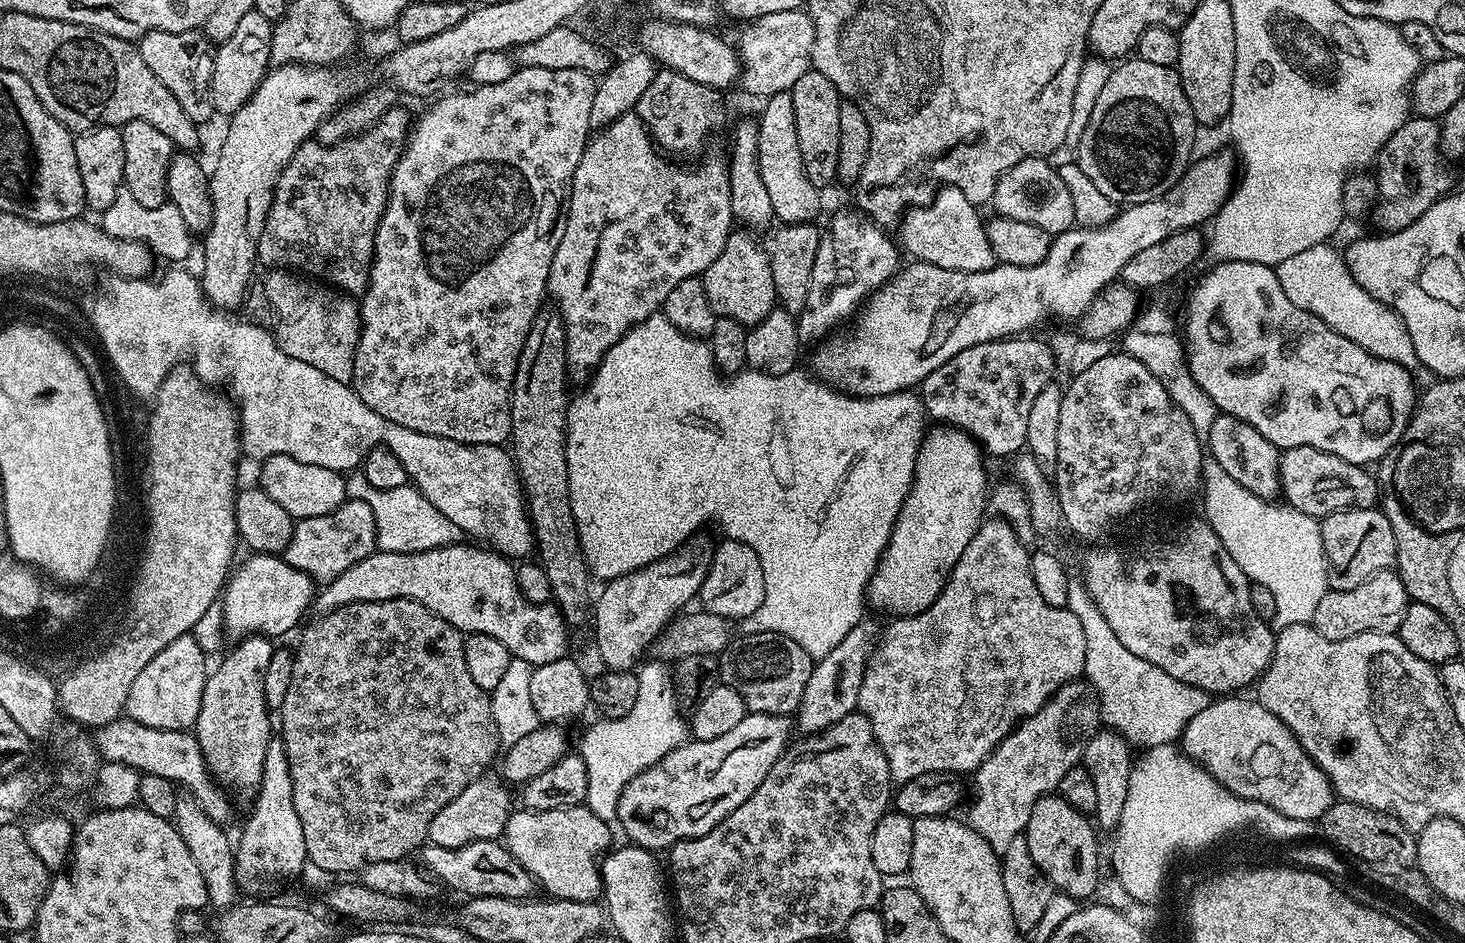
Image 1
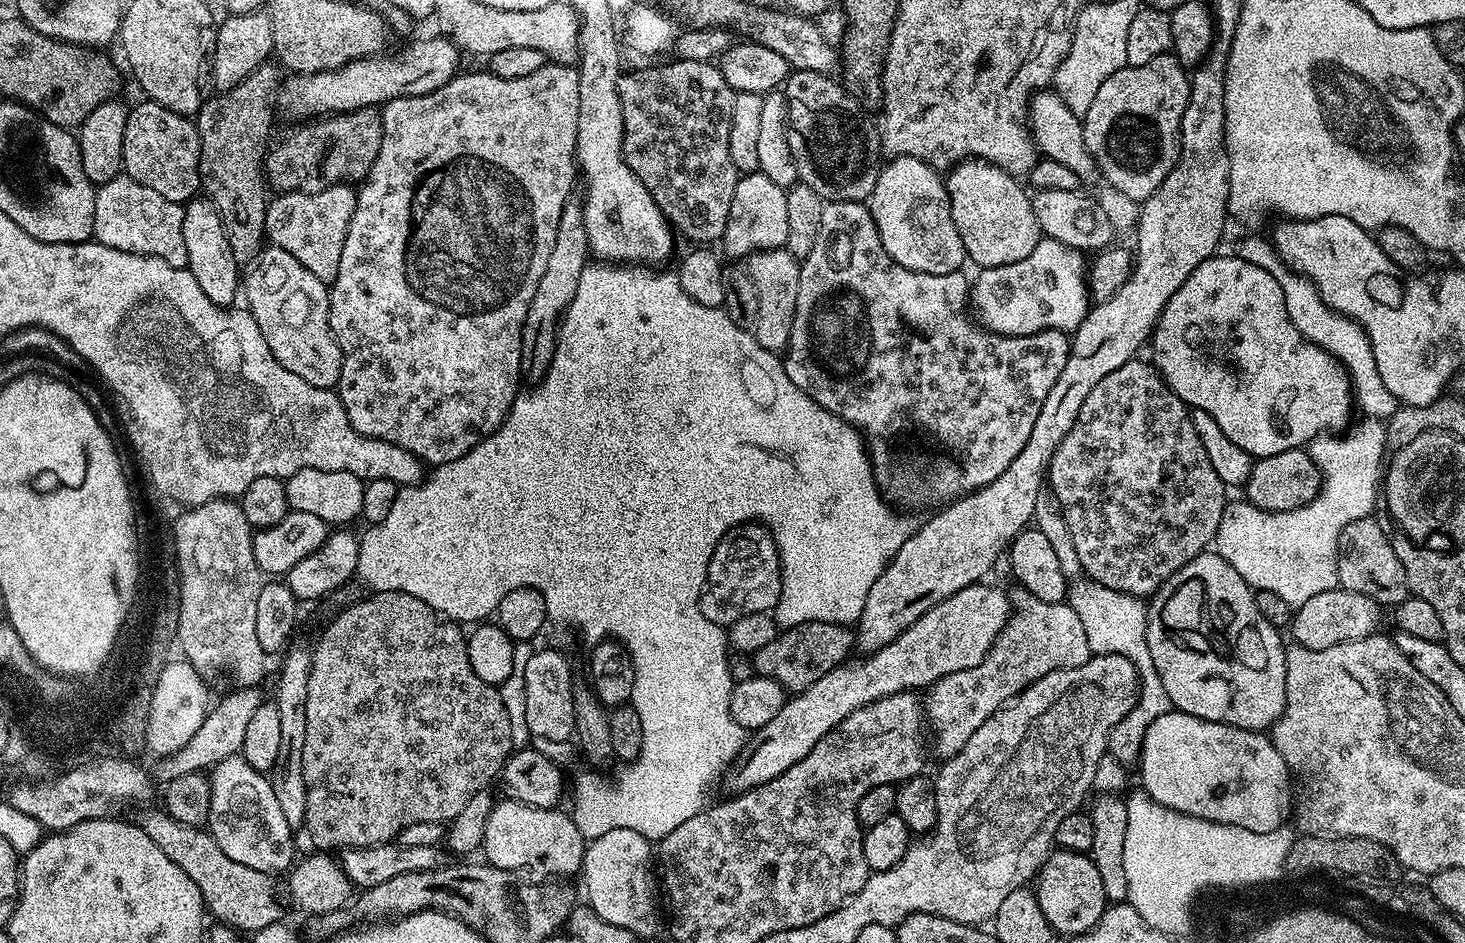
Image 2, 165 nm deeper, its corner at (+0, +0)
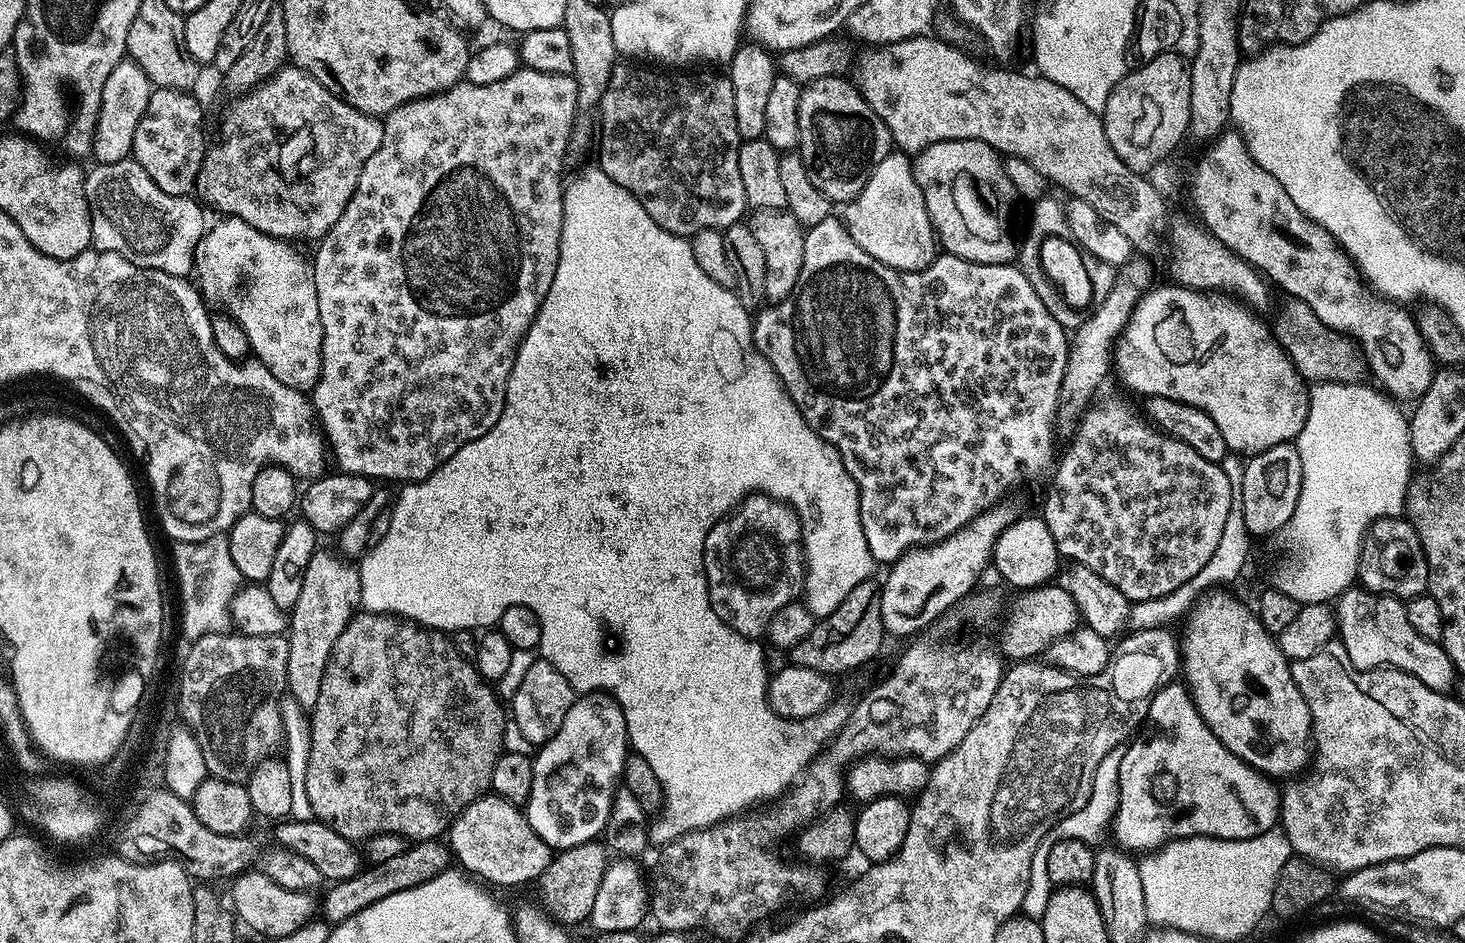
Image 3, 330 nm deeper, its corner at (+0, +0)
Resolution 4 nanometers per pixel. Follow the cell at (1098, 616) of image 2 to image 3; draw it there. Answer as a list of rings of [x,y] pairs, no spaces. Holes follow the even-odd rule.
[[[1228,454],[1219,463],[1220,468],[1226,474],[1226,479],[1230,481],[1230,514],[1226,514],[1226,526],[1222,526],[1222,538],[1218,538],[1218,546],[1214,549],[1214,554],[1210,554],[1210,562],[1190,578],[1178,590],[1174,590],[1165,596],[1159,596],[1153,600],[1142,600],[1131,605],[1128,614],[1127,627],[1132,630],[1141,628],[1163,628],[1171,625],[1171,620],[1179,621],[1187,613],[1188,609],[1196,603],[1197,596],[1213,586],[1228,586],[1231,580],[1236,580],[1240,576],[1240,571],[1244,568],[1244,563],[1248,560],[1248,551],[1254,543],[1253,537],[1246,526],[1246,518],[1242,514],[1242,474],[1244,473],[1245,461],[1239,455]]]

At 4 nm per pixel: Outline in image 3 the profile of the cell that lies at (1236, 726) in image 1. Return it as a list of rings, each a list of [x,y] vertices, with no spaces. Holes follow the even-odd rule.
[[[1183,683],[1167,684],[1153,694],[1146,728],[1152,731],[1148,740],[1133,739],[1121,762],[1120,802],[1115,814],[1114,830],[1116,828],[1117,843],[1122,848],[1154,850],[1169,840],[1181,840],[1187,836],[1245,840],[1277,827],[1281,793],[1272,785],[1275,783],[1222,746],[1222,742],[1198,714]]]

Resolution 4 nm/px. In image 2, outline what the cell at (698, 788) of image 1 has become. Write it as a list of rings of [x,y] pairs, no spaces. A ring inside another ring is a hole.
[[[988,583],[971,584],[958,590],[958,594],[950,594],[950,598],[926,610],[926,614],[922,614],[922,618],[918,618],[918,622],[911,624],[905,632],[898,634],[894,642],[882,646],[877,652],[861,655],[859,657],[861,660],[854,661],[852,665],[849,663],[847,666],[830,670],[830,674],[822,674],[822,678],[818,678],[814,686],[785,699],[782,710],[778,710],[778,714],[770,718],[766,726],[755,729],[753,736],[756,737],[753,740],[751,737],[750,747],[747,749],[748,757],[746,757],[746,752],[743,759],[739,761],[740,769],[736,773],[735,771],[731,773],[732,784],[736,787],[735,791],[742,793],[750,788],[762,786],[778,778],[778,774],[790,770],[794,762],[802,762],[802,758],[806,758],[806,754],[810,754],[810,750],[818,746],[820,739],[830,730],[834,730],[834,726],[841,724],[850,714],[854,714],[854,710],[899,692],[925,689],[935,680],[941,680],[946,674],[966,670],[970,666],[978,666],[978,662],[982,662],[982,658],[986,658],[986,654],[994,646],[998,634],[1006,626],[1013,609],[1009,593],[1007,591],[1004,593],[1002,589]]]

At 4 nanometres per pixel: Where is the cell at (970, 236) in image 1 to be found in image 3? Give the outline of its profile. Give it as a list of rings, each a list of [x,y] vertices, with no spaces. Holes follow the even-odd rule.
[[[892,150],[889,156],[884,156],[875,161],[872,166],[872,173],[862,186],[862,190],[853,200],[847,201],[843,205],[844,213],[842,219],[848,228],[850,238],[866,250],[878,262],[886,266],[896,268],[899,272],[918,272],[922,268],[931,266],[933,260],[938,255],[938,237],[936,228],[932,224],[932,219],[926,208],[926,198],[920,184],[916,181],[916,170],[913,161],[905,153],[899,150]]]

